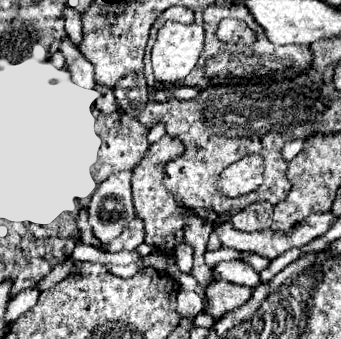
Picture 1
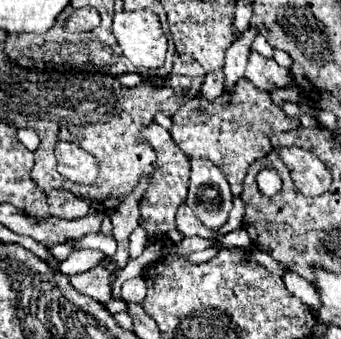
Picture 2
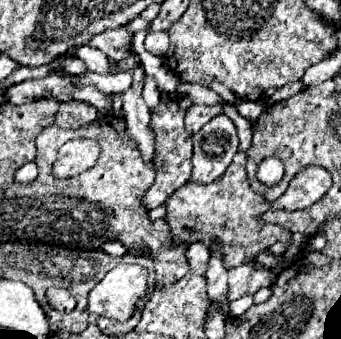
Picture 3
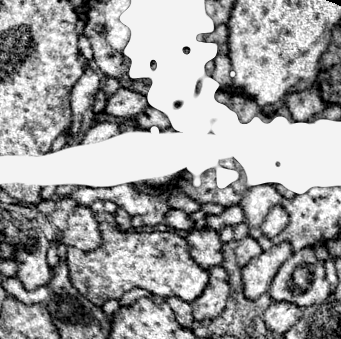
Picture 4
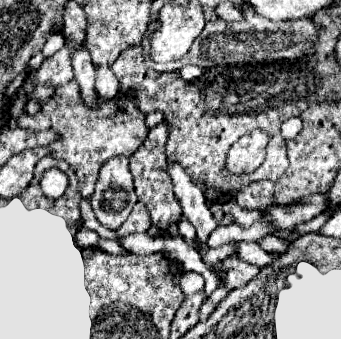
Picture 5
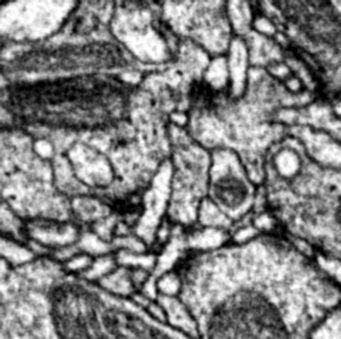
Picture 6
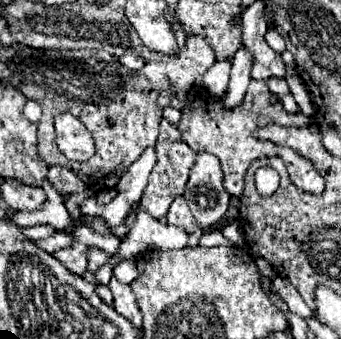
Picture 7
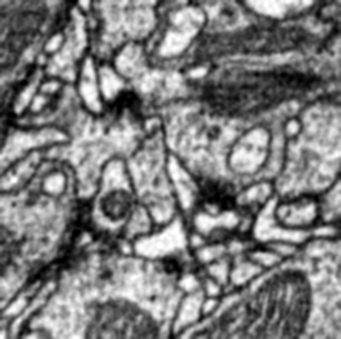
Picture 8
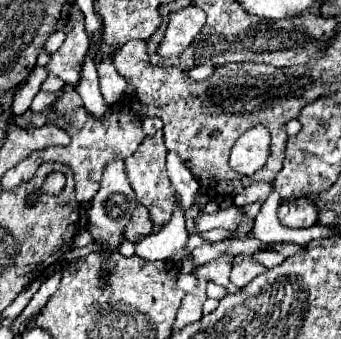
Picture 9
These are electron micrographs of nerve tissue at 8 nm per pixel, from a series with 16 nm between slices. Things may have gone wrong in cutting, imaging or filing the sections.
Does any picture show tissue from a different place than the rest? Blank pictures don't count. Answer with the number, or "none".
4

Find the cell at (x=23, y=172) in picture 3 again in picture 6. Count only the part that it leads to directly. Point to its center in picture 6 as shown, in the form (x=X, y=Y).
(x=43, y=148)

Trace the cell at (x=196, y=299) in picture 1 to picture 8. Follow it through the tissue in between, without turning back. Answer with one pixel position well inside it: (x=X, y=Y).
(x=189, y=282)

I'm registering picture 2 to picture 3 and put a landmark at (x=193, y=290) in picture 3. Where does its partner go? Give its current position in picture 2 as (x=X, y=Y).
(x=213, y=52)

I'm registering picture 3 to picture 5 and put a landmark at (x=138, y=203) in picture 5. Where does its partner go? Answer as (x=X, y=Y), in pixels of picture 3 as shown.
(x=192, y=133)

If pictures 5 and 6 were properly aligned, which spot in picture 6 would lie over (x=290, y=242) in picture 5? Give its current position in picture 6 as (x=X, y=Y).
(x=64, y=261)

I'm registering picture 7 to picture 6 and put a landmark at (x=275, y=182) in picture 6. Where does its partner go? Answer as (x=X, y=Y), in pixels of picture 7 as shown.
(x=250, y=197)

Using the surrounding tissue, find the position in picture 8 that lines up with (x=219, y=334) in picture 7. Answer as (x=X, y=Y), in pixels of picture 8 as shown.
(x=93, y=338)

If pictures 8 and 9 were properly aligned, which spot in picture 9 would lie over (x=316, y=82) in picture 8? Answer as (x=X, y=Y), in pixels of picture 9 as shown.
(x=316, y=82)

